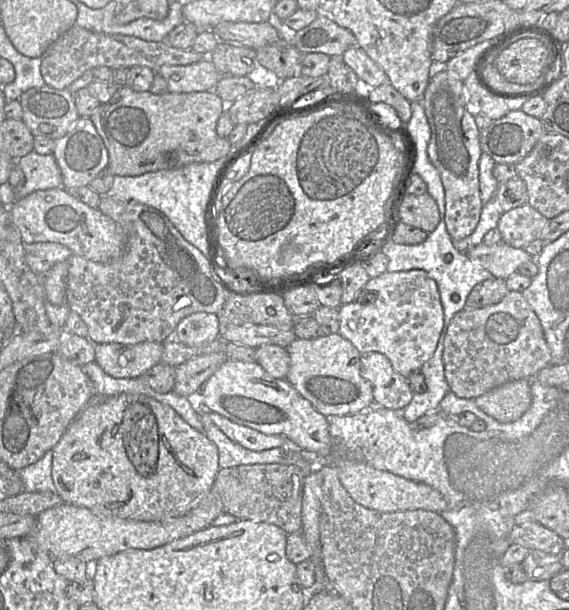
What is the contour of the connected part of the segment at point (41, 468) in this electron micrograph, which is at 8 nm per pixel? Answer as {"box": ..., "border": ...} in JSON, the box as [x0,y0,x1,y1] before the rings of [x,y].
{"box":[17,449,56,492],"border":[[[51,449],[40,460],[17,472],[23,482],[24,491],[56,492],[52,479],[52,458]]]}

